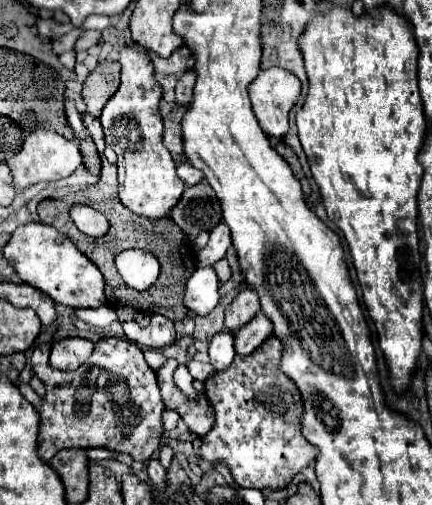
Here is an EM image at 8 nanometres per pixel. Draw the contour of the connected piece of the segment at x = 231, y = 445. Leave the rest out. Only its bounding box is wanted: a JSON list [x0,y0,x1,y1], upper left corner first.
[199,337,317,489]

